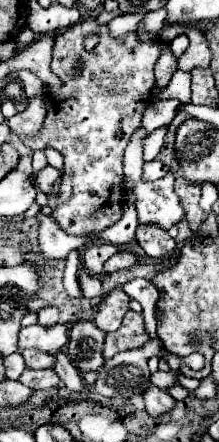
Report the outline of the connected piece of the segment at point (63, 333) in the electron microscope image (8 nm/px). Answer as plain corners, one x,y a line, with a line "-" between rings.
71,320
67,324
55,324
49,328
43,328
39,324
27,326
19,332
19,352
25,348
37,348
47,354
55,354
61,350
67,340
69,340
69,330
71,330

